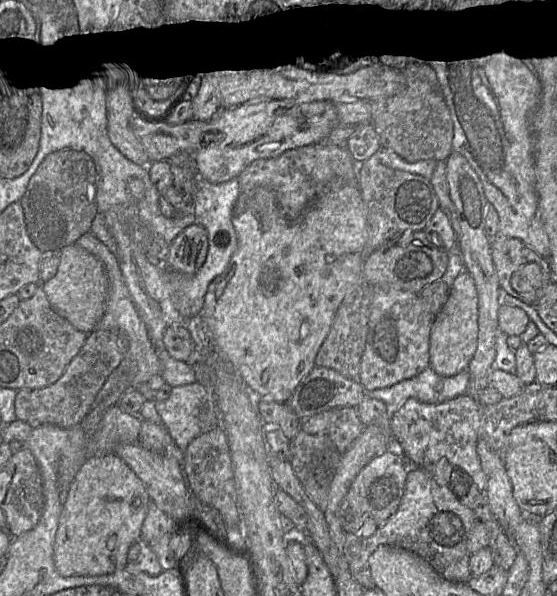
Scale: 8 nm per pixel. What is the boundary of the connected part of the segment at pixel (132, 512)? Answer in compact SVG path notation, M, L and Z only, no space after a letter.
M117 455L86 459L63 502L53 548L54 565L62 576L100 576L123 570L130 547L141 537L150 497L143 482Z

